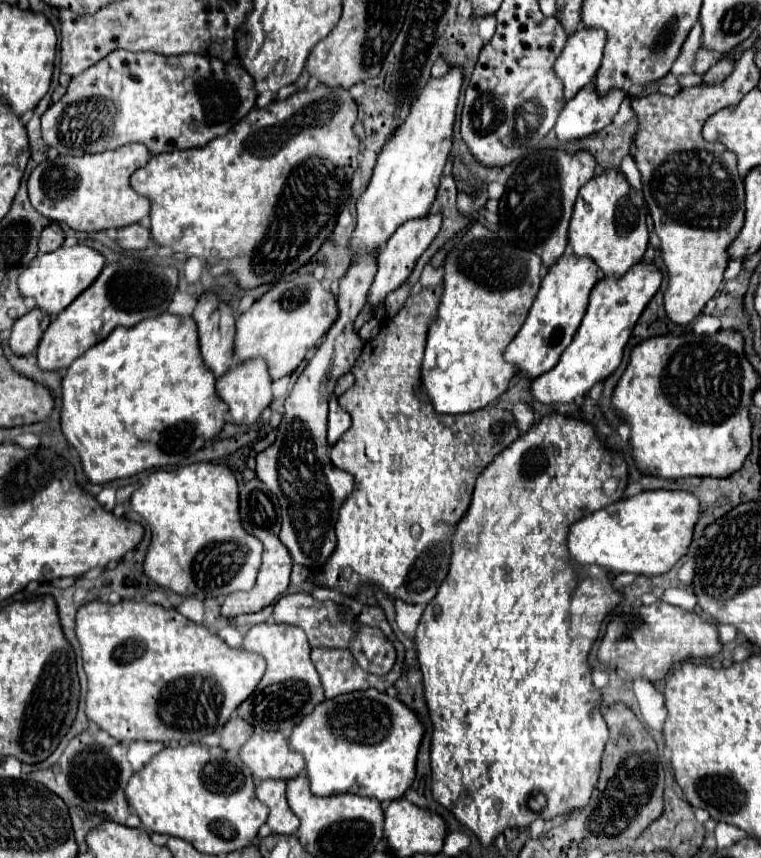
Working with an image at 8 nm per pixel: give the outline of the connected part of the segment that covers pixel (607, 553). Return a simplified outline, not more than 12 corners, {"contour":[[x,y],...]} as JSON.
{"contour":[[649,490],[569,528],[575,562],[659,576],[687,552],[699,500]]}

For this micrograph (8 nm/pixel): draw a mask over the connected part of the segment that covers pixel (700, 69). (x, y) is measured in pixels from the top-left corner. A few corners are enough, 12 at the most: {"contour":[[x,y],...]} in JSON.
{"contour":[[701,48],[697,52],[693,72],[705,74],[721,54],[707,52]]}

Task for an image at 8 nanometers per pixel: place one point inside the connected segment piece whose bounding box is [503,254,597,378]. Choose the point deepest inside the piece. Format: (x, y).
(561, 301)

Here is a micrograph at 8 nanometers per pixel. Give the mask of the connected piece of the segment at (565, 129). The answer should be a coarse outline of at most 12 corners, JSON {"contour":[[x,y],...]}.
{"contour":[[583,88],[555,124],[561,144],[611,124],[627,94]]}

